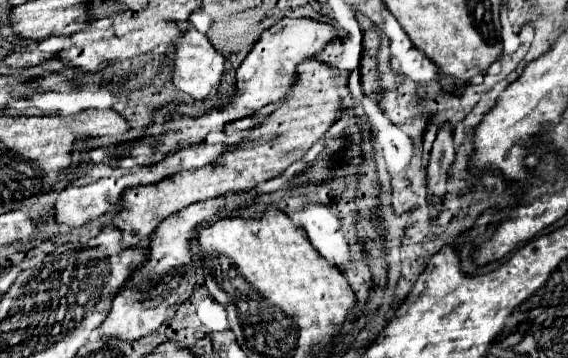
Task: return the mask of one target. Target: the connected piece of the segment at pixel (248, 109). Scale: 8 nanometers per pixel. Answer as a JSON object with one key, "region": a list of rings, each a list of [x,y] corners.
{"region":[[[300,17],[300,19],[280,19],[270,29],[266,29],[260,39],[254,43],[252,51],[246,55],[246,59],[236,69],[236,93],[220,109],[212,109],[208,115],[202,117],[182,117],[172,115],[170,123],[164,129],[162,145],[158,147],[162,153],[172,153],[180,145],[192,145],[206,139],[210,131],[222,131],[222,127],[230,121],[236,121],[240,117],[252,115],[260,107],[280,101],[290,93],[290,83],[294,83],[294,67],[298,63],[316,57],[326,45],[330,45],[334,39],[338,39],[338,31],[330,23],[322,23],[316,19]]]}

